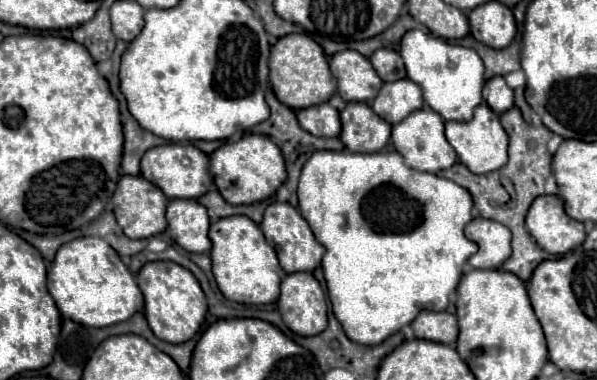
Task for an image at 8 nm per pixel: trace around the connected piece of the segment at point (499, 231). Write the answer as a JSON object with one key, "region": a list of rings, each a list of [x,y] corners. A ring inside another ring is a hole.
{"region":[[[473,218],[465,226],[465,236],[479,246],[477,254],[469,258],[473,268],[499,268],[511,256],[511,232],[495,220]]]}

